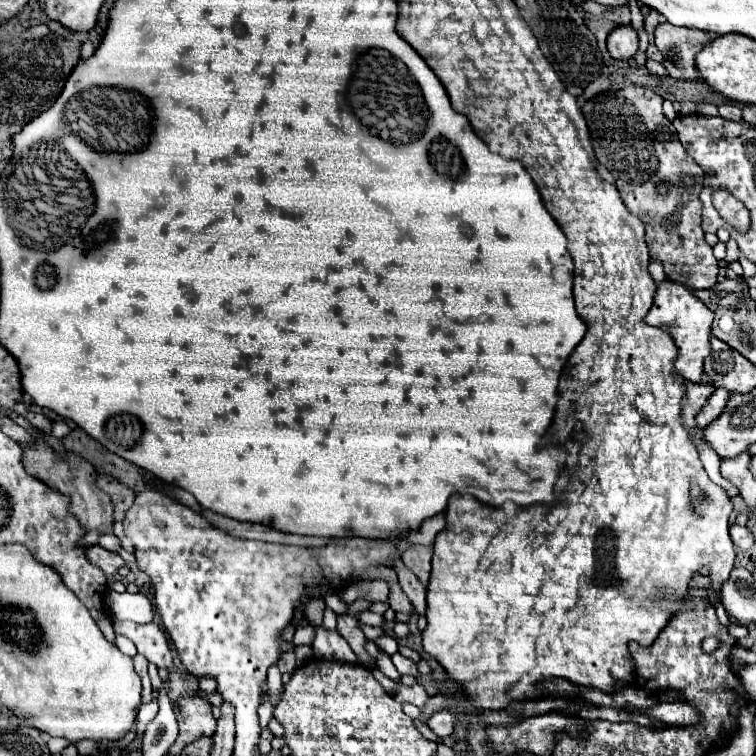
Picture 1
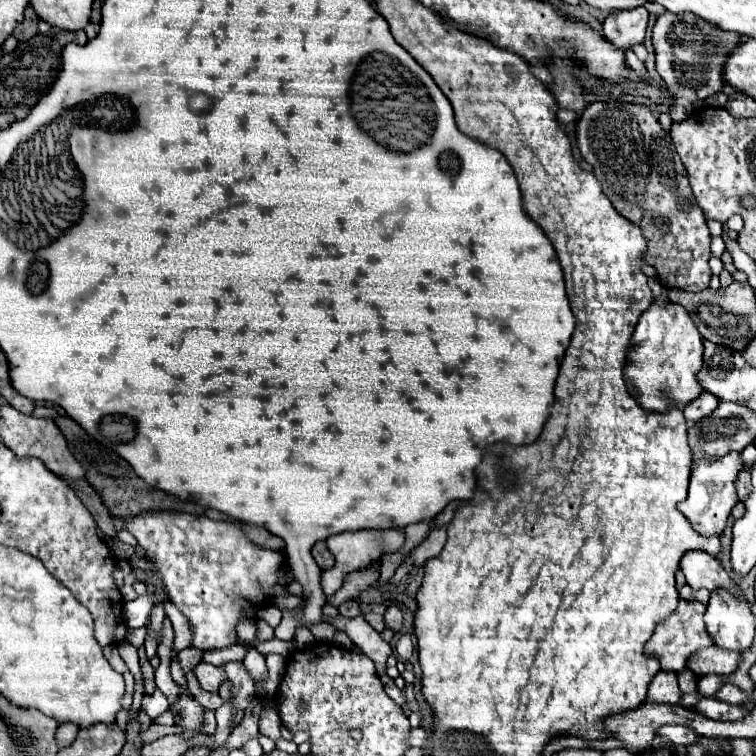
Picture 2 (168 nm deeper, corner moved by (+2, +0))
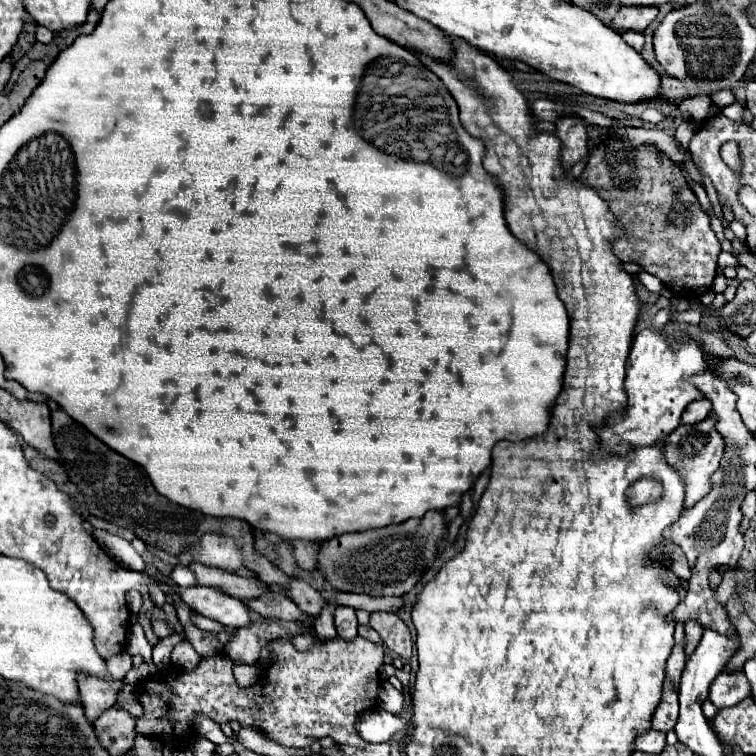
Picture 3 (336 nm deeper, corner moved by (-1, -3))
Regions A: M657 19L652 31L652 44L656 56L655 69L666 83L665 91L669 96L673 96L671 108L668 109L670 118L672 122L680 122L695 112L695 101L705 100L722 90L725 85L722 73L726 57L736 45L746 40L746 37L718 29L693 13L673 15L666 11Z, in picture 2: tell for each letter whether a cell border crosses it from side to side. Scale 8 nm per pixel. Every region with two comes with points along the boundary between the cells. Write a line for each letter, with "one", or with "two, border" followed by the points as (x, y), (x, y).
A: one

